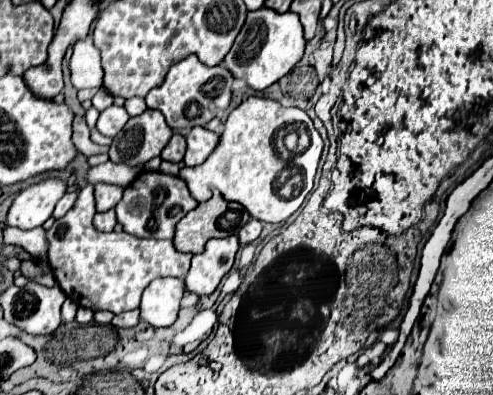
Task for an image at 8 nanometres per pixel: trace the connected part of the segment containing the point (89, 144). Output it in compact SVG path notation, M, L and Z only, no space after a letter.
M75 115L75 119L73 119L73 143L75 143L75 147L77 147L81 153L85 153L87 157L109 151L109 147L97 145L97 143L93 143L93 141L89 139L89 129L87 129L87 125L85 125L85 117L81 117L81 115Z

